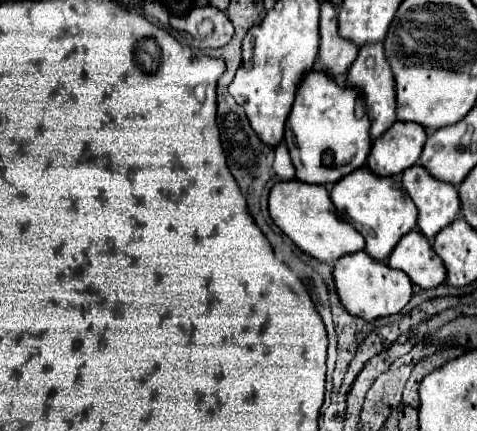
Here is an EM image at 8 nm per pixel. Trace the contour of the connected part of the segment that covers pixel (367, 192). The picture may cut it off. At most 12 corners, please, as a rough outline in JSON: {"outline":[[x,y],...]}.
{"outline":[[369,168],[331,190],[339,214],[385,262],[415,228],[417,210],[397,178]]}

